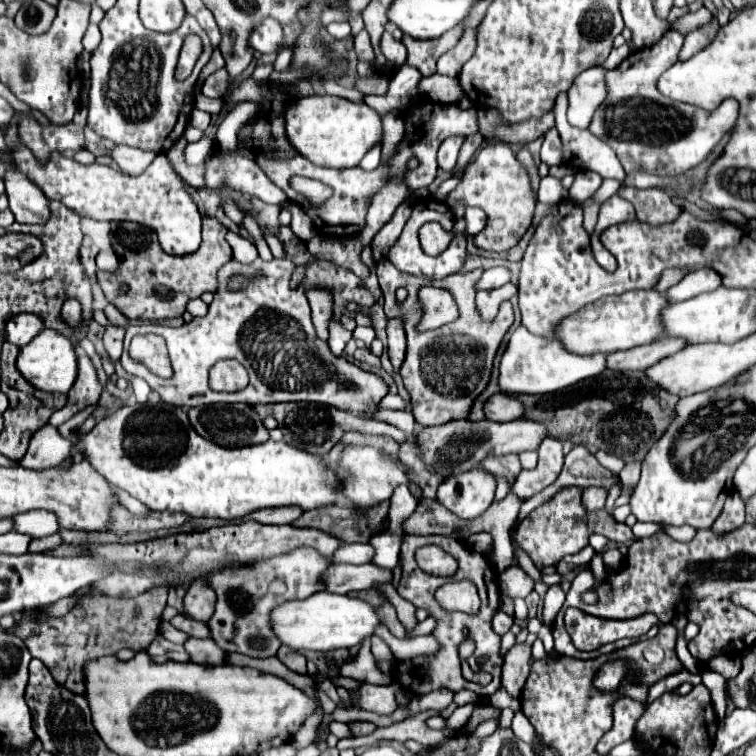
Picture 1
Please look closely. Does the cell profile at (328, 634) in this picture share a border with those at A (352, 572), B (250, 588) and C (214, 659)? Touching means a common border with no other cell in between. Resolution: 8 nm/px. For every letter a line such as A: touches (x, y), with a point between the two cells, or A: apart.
A: touches (335, 592)
B: touches (284, 603)
C: apart

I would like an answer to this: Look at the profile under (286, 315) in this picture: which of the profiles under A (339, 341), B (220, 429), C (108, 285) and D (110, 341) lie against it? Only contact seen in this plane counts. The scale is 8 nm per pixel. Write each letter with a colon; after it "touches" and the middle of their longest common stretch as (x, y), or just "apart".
A: touches (332, 351)
B: touches (201, 406)
C: touches (217, 275)
D: touches (123, 344)

